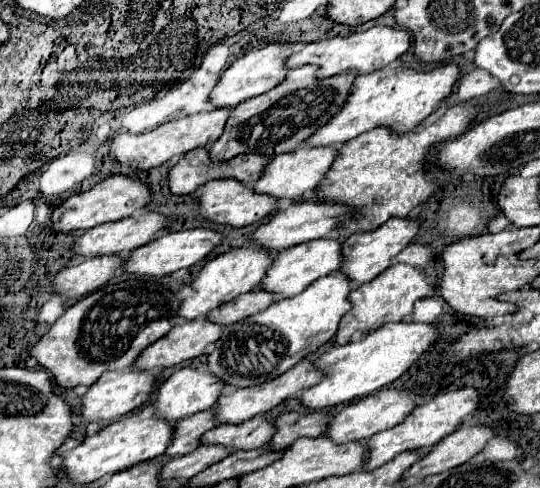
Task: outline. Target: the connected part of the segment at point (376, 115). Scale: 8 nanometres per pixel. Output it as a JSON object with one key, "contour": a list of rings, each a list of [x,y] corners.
{"contour":[[[453,62],[435,64],[429,72],[399,68],[381,68],[371,74],[359,74],[351,86],[345,106],[323,126],[319,126],[305,142],[309,146],[337,146],[377,126],[389,128],[393,134],[411,132],[423,118],[427,118],[441,102],[447,102],[453,84],[459,80],[459,66]]]}

